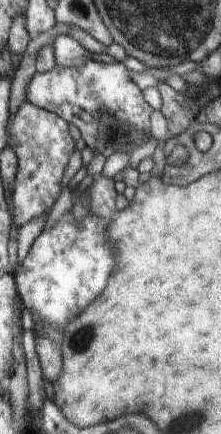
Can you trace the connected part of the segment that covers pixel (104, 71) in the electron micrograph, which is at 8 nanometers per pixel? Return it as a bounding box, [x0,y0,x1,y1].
[27,59,155,151]

